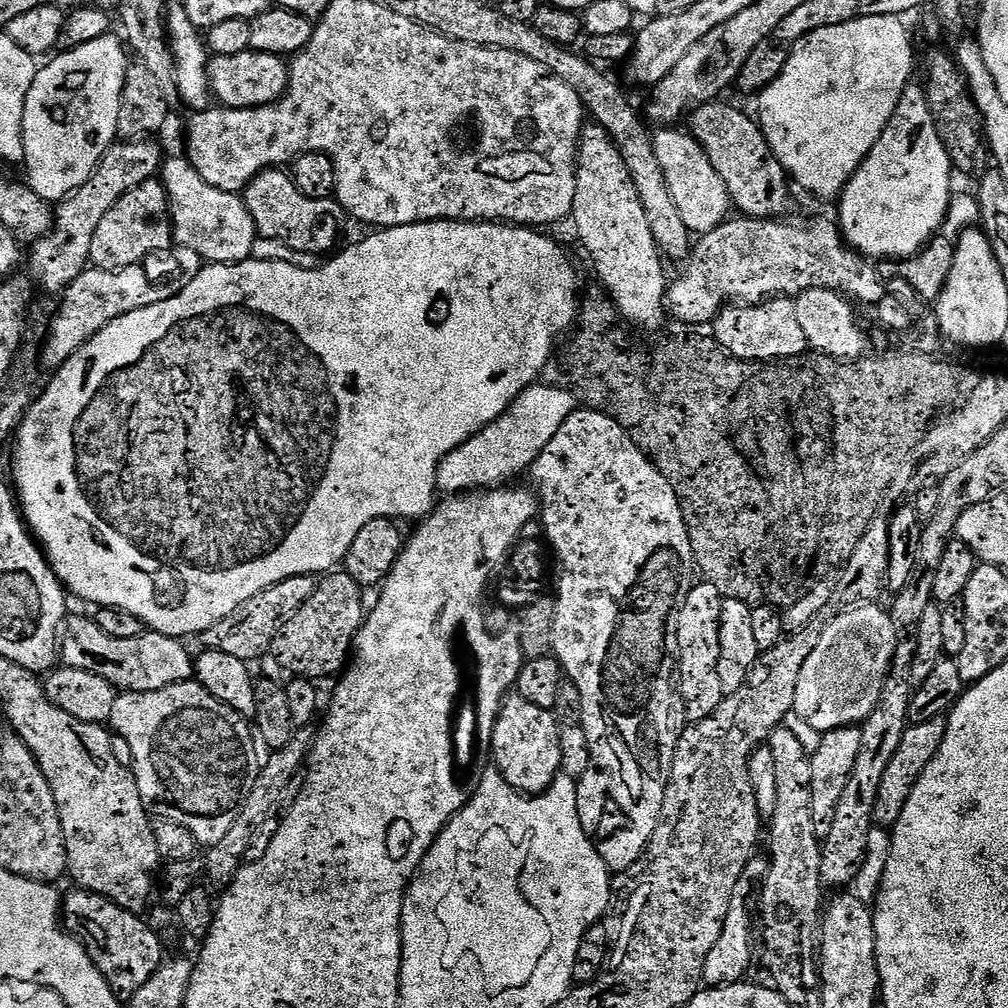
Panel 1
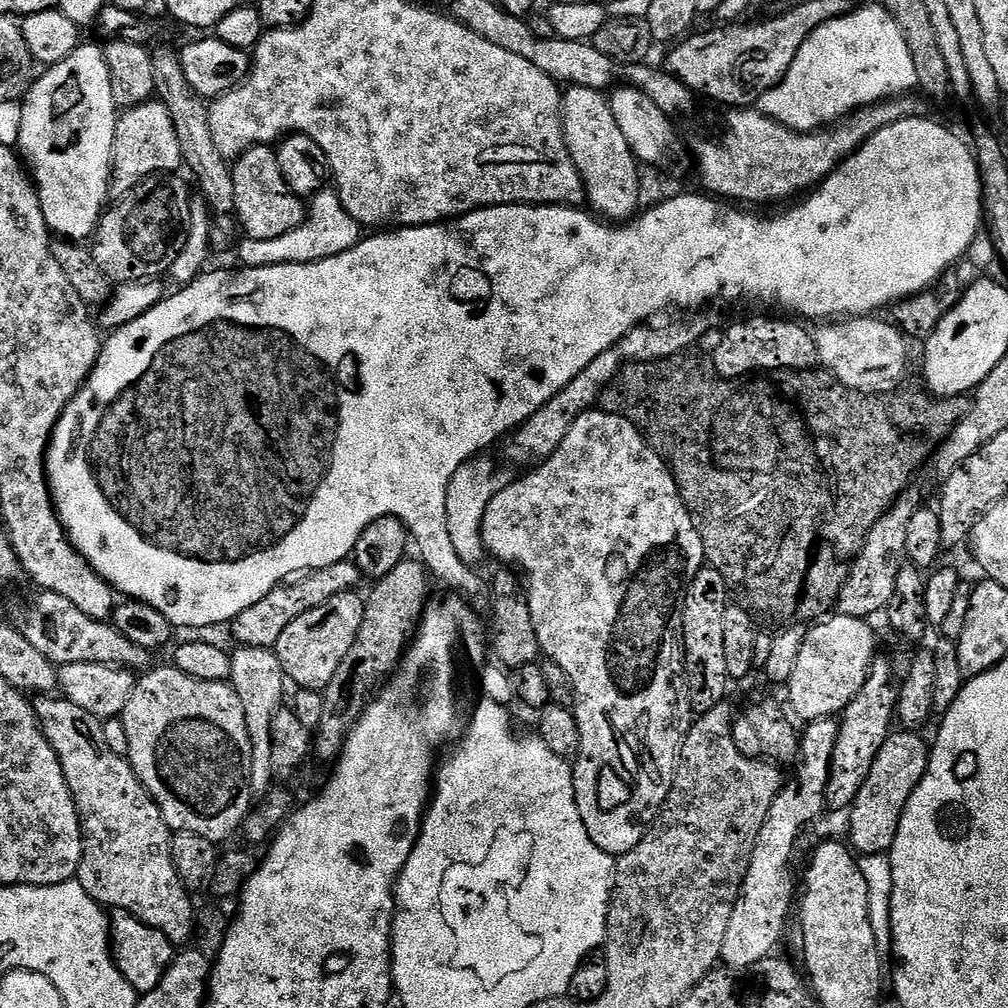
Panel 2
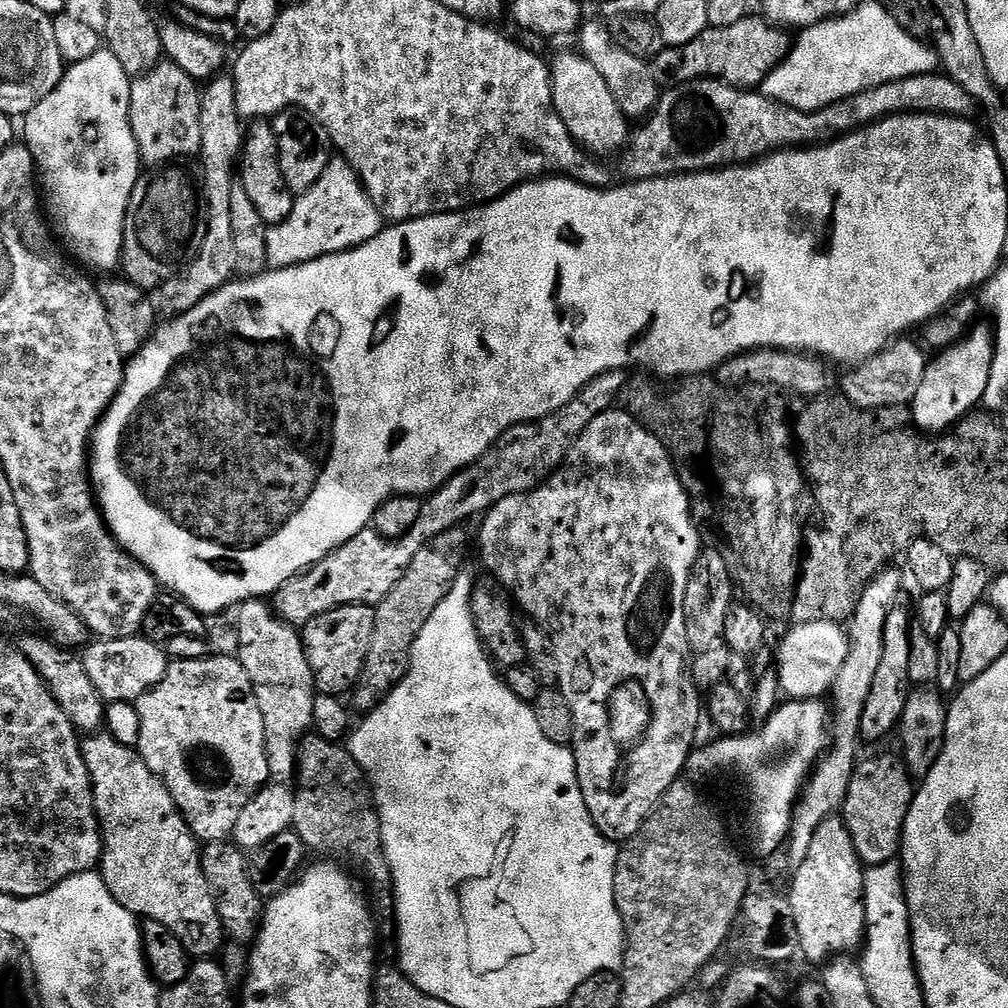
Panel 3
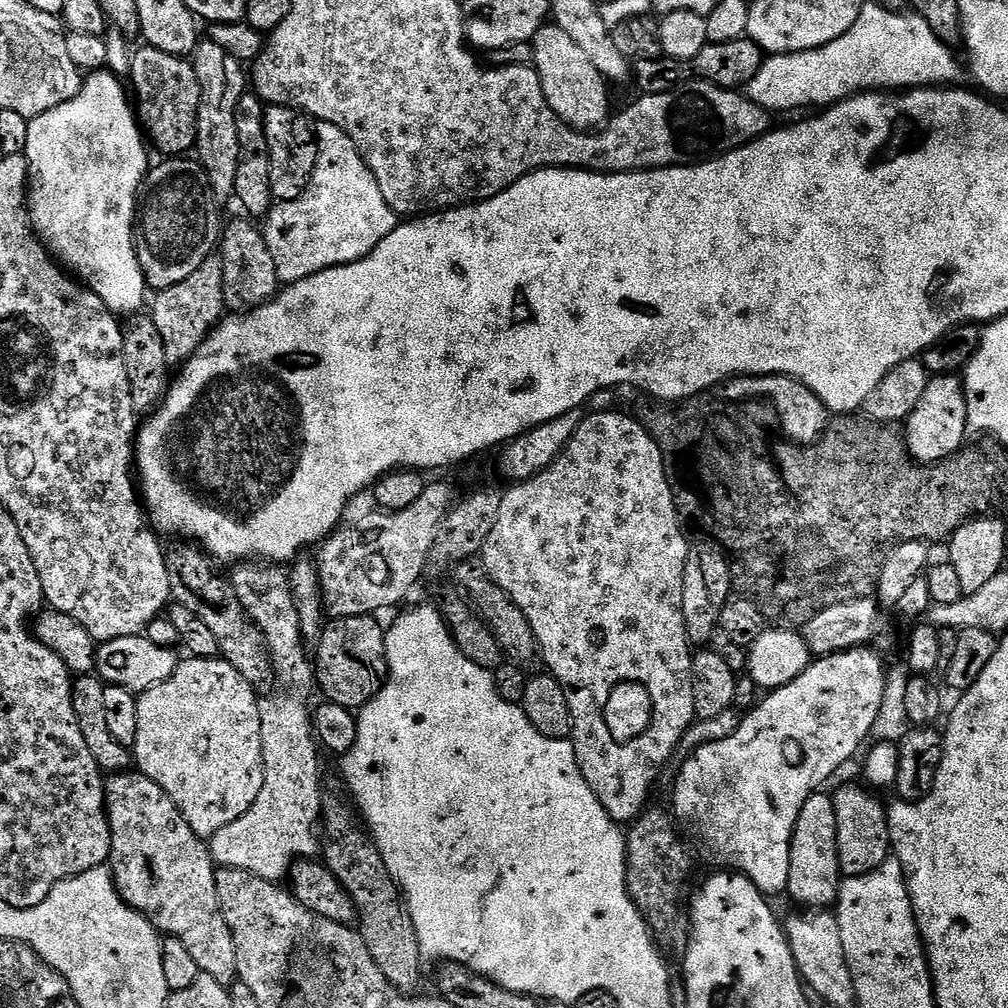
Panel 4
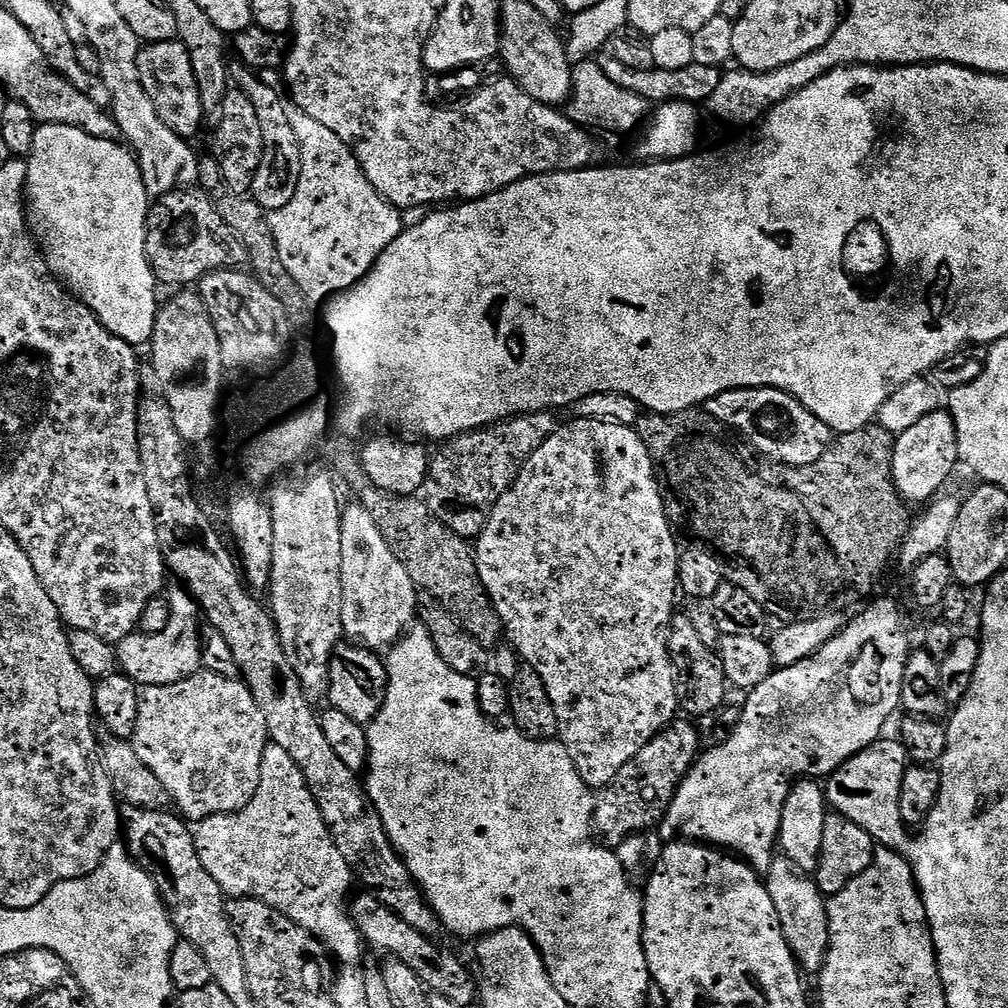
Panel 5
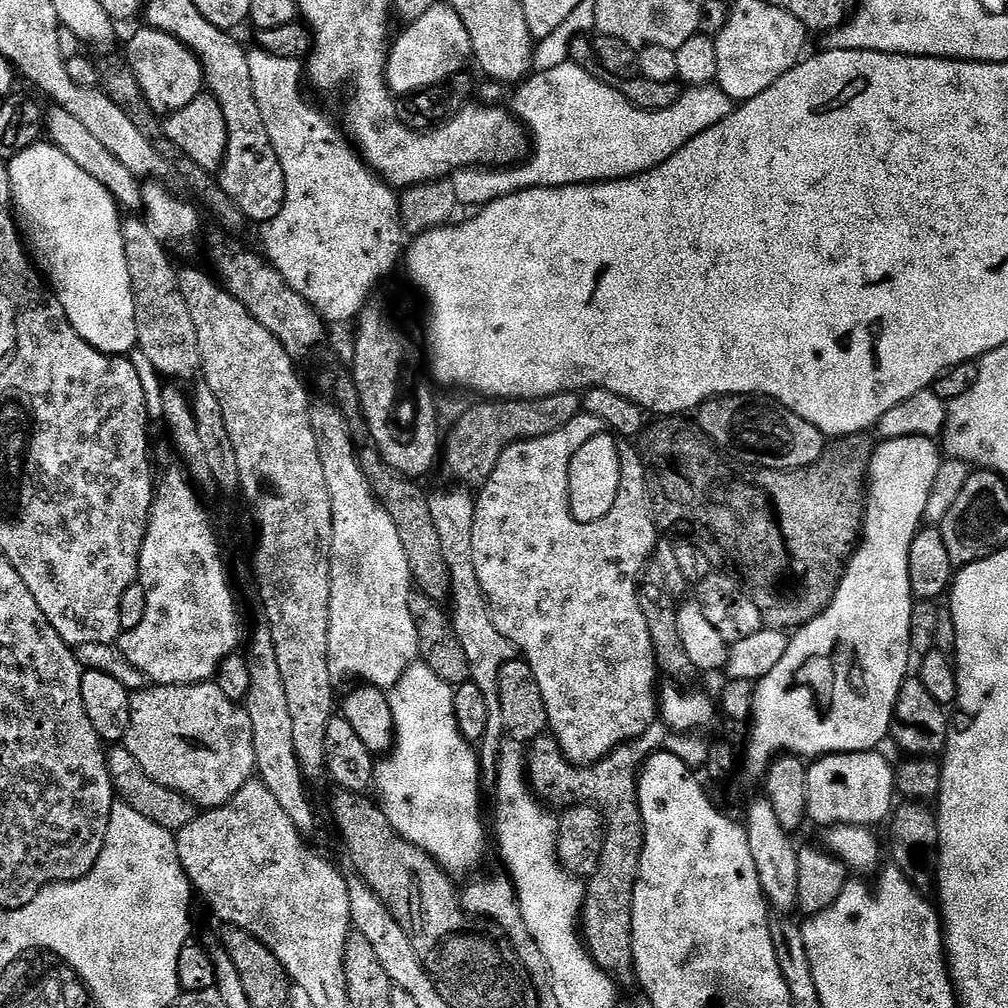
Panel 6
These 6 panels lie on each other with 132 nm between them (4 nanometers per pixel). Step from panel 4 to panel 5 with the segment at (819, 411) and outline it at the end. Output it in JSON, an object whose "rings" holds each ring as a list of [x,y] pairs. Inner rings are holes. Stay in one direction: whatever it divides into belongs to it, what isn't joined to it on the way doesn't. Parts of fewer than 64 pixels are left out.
{"rings":[[[739,388],[718,394],[702,405],[719,424],[733,433],[742,434],[745,444],[751,446],[765,461],[789,464],[795,468],[818,462],[832,444],[834,433],[822,418],[810,414],[798,398],[777,388]]]}

